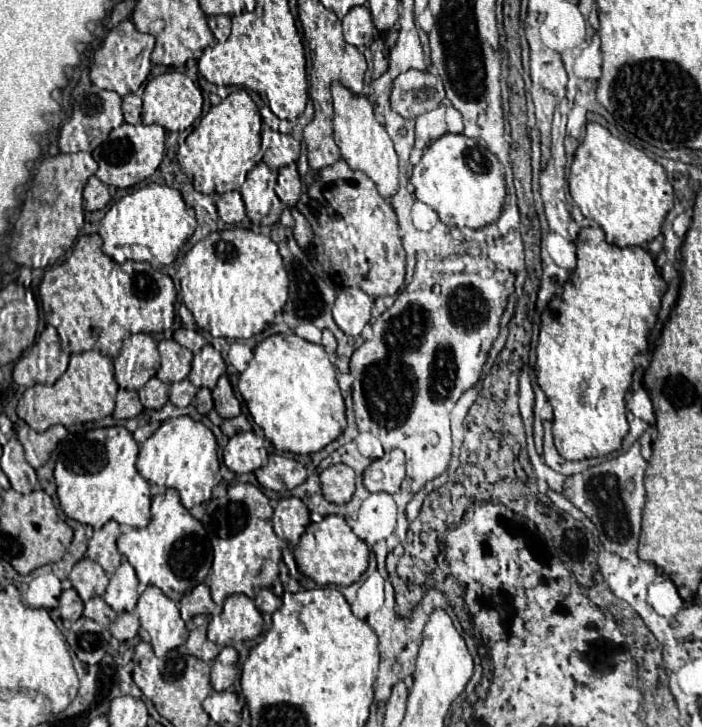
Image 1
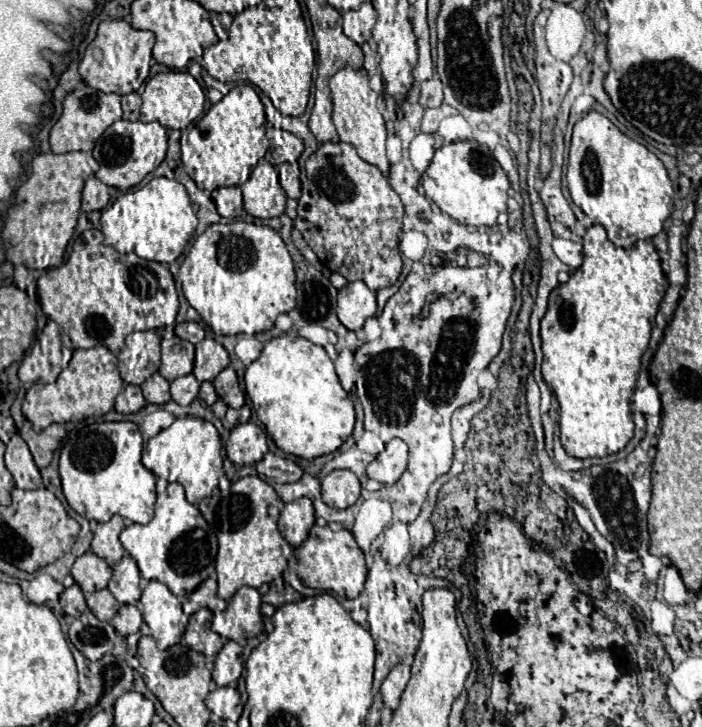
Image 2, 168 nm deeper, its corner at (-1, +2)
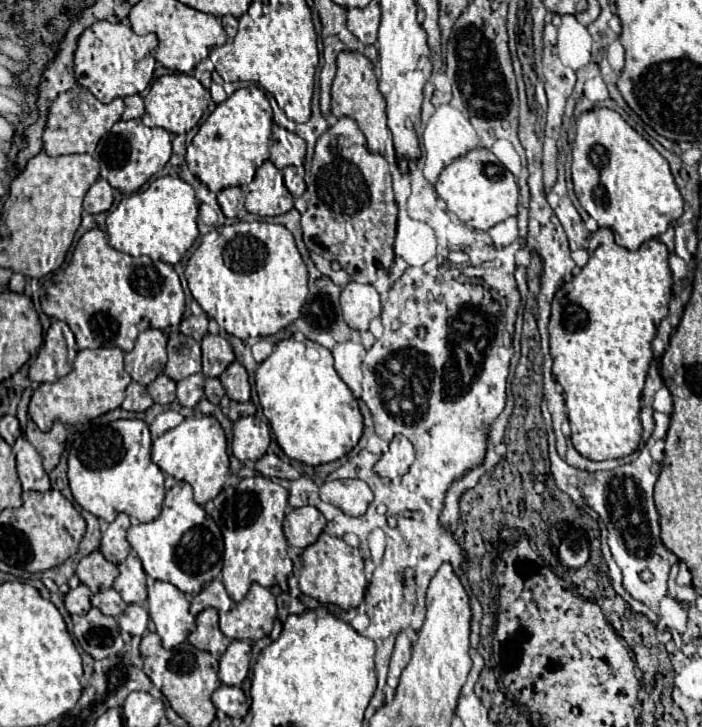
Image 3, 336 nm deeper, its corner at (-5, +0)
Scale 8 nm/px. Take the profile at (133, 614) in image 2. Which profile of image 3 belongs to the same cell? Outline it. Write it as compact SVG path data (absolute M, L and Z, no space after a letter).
M128 605L128 609L116 617L122 631L130 635L144 635L148 627L148 611L142 605Z

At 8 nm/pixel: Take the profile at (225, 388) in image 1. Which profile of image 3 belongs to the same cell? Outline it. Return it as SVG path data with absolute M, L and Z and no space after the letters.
M234 361L228 365L228 369L220 375L220 381L226 389L226 395L234 401L248 401L250 399L250 383L246 369Z

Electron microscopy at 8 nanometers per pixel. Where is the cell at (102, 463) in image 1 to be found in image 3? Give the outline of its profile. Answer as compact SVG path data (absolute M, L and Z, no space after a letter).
M118 419L112 423L92 423L86 425L78 435L74 435L70 455L68 455L68 481L74 495L74 501L104 521L114 521L118 513L136 517L138 521L154 521L162 511L164 501L164 473L150 459L152 439L150 429L140 419Z

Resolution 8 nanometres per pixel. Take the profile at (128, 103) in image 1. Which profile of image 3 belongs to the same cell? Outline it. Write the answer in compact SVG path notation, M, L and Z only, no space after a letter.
M130 95L130 97L124 97L124 103L126 103L126 111L122 115L122 119L138 119L144 115L144 101L140 95Z

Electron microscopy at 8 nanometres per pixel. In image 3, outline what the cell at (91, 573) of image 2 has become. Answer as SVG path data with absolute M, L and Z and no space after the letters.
M100 551L90 553L88 557L82 557L76 567L78 579L90 587L90 591L98 593L104 589L110 589L114 579L118 577L118 567L104 559Z

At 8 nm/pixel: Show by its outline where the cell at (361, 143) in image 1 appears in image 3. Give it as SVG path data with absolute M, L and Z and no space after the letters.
M342 51L338 55L338 71L332 83L332 115L334 117L352 117L358 121L358 127L366 135L368 149L372 153L384 153L384 143L388 139L386 127L386 101L378 91L378 81L372 71L370 59L360 51Z

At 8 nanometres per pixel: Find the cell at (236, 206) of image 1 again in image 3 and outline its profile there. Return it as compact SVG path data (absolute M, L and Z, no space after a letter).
M226 187L217 193L217 202L222 213L230 219L238 215L240 209L244 209L244 193L240 187Z

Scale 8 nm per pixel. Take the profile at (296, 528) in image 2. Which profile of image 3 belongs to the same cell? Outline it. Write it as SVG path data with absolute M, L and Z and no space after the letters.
M310 505L290 511L284 519L284 533L288 543L300 549L312 545L324 527L326 527L324 515Z

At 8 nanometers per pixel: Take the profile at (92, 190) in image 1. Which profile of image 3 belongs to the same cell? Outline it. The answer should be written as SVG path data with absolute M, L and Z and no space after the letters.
M98 179L84 197L84 211L102 213L112 207L112 187L106 179Z

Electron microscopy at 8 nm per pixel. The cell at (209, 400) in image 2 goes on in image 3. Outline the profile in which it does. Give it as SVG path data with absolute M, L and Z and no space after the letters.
M206 379L206 389L204 389L204 393L206 393L206 399L208 399L210 403L218 405L220 399L224 397L224 387L222 387L222 383L220 383L218 379Z

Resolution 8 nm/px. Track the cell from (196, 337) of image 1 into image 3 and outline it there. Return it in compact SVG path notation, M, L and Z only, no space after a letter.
M206 315L201 316L190 316L183 319L180 324L180 331L194 337L196 341L200 341L204 337L204 333L208 331L209 318Z

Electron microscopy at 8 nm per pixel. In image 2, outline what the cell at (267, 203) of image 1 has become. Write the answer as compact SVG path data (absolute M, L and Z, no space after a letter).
M260 159L250 179L242 185L244 211L258 219L272 219L284 213L286 193L278 183L278 171L266 159Z

